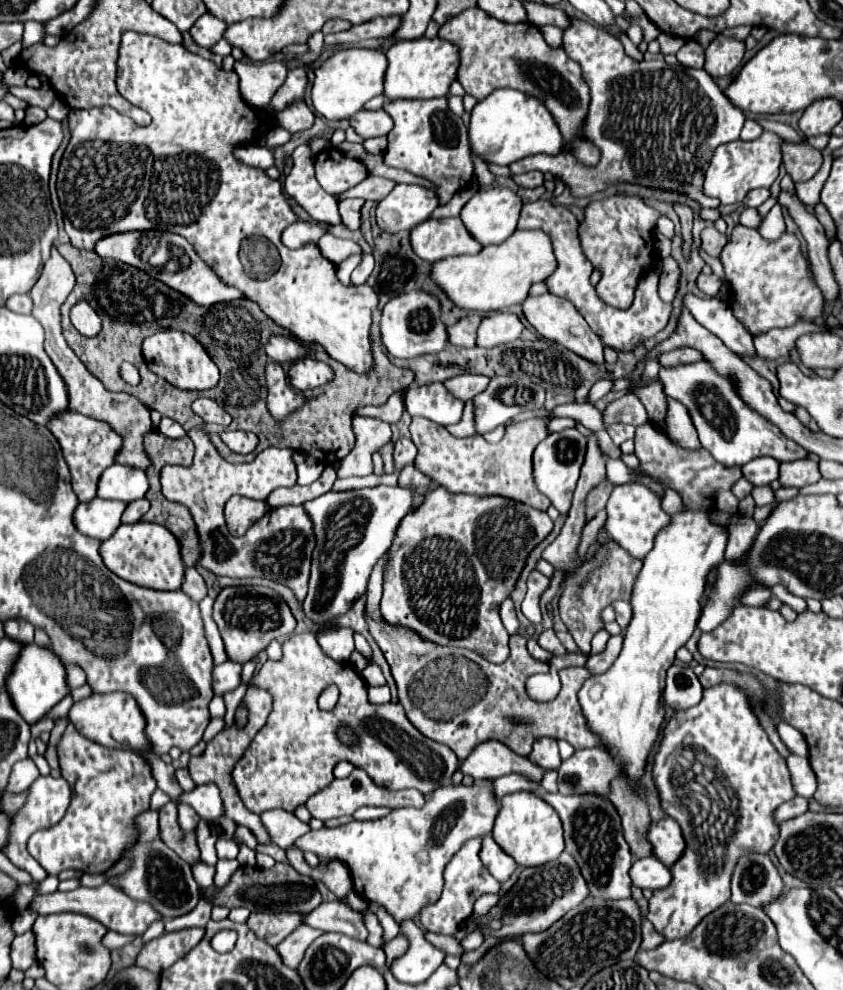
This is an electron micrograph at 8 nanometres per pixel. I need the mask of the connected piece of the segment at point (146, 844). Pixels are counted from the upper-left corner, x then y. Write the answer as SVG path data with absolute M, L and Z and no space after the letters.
M146 810L144 814L140 814L136 818L136 824L140 828L140 838L138 838L136 846L132 846L130 852L124 854L124 856L132 856L134 862L120 878L116 878L116 884L122 886L124 892L128 892L128 896L132 896L134 900L152 904L152 908L158 914L162 914L162 918L166 918L166 920L190 912L200 900L198 884L192 878L190 864L186 864L174 850L170 850L160 840L156 810Z

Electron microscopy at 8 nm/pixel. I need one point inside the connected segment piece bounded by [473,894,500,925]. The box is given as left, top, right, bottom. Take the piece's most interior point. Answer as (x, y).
(486, 902)

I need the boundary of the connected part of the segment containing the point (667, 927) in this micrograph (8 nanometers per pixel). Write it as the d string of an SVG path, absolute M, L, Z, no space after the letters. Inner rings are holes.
M728 682L704 690L700 704L694 708L674 712L664 728L658 752L654 754L652 780L658 788L662 810L680 824L682 836L686 836L686 852L682 852L680 860L676 860L670 868L670 886L654 890L652 898L648 900L650 906L646 918L666 940L686 938L704 916L730 900L730 876L734 874L738 856L746 856L746 852L772 852L780 828L774 820L774 808L786 800L792 800L796 792L790 780L786 758L782 758L768 740L766 730L752 710L746 690ZM688 748L694 748L694 762L688 762Z

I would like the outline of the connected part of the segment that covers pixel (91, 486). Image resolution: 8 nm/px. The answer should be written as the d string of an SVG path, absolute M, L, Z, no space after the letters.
M64 412L62 416L50 420L48 428L52 430L52 434L58 438L60 446L62 446L64 458L70 466L72 488L74 488L76 496L80 498L80 502L92 500L96 496L98 478L114 462L114 456L118 454L118 450L122 446L122 438L108 424L82 416L82 414L74 414L74 412Z

